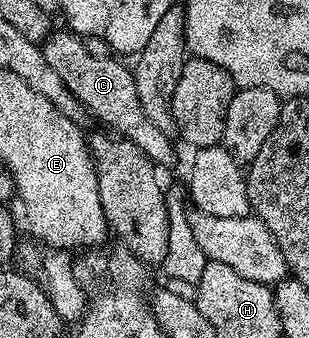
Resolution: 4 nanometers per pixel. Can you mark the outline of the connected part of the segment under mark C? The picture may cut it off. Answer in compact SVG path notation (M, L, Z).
M69 31L64 32L65 33L54 32L52 36L50 36L48 40L44 42L43 48L45 51L45 61L48 63L48 65L50 65L52 70L54 70L56 74L59 75L59 79L63 79L63 83L67 83L67 87L71 91L71 95L75 95L75 99L77 100L77 102L81 104L83 108L88 109L90 114L92 114L94 118L98 117L98 119L101 120L103 124L110 125L110 127L105 127L108 127L110 130L112 130L114 134L125 137L131 143L135 143L137 146L139 146L139 148L142 149L142 151L145 152L147 156L149 156L149 158L151 158L154 165L158 167L164 167L164 165L167 164L168 161L171 160L173 157L173 149L171 146L169 146L170 134L166 132L166 130L160 129L159 127L155 127L155 123L151 123L151 119L147 119L147 115L143 115L143 107L139 103L139 91L135 91L135 79L133 78L132 68L130 68L128 64L125 66L124 63L121 62L124 60L118 59L116 56L113 55L107 56L105 58L99 58L98 56L90 55L90 53L84 50L84 43L80 36L74 35L72 32Z

